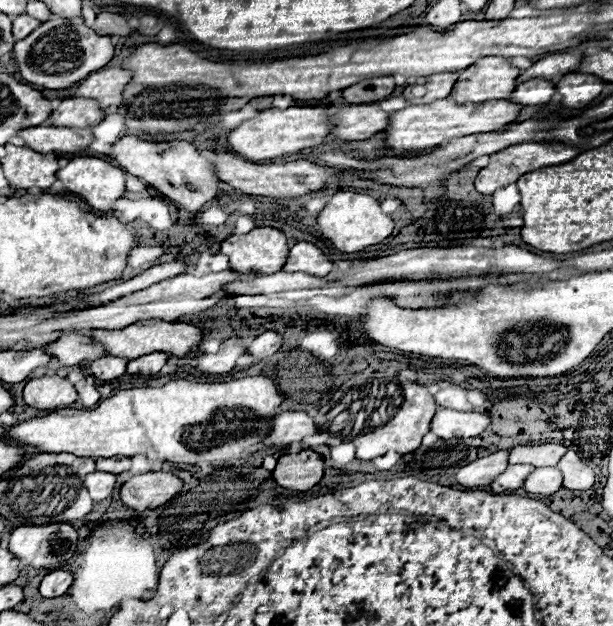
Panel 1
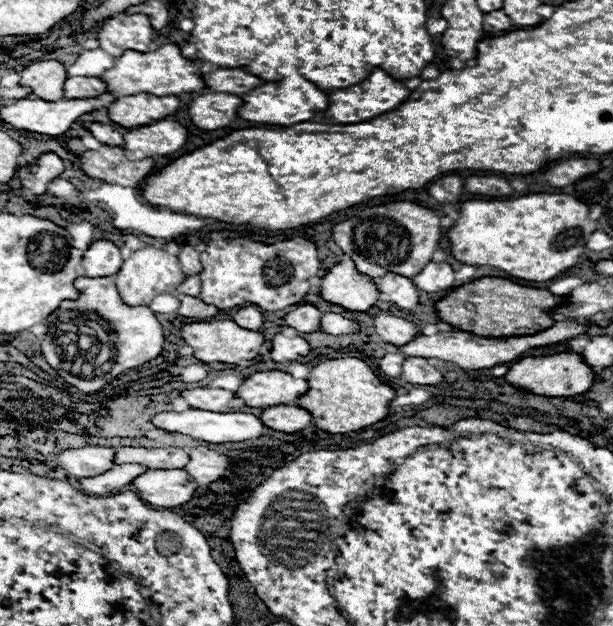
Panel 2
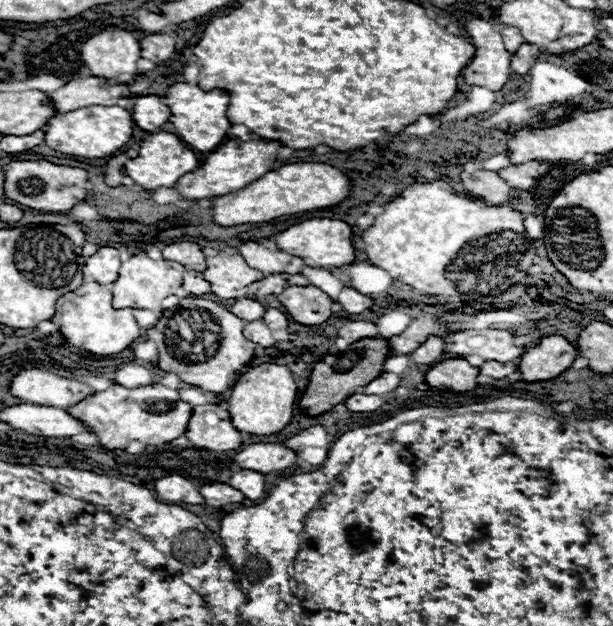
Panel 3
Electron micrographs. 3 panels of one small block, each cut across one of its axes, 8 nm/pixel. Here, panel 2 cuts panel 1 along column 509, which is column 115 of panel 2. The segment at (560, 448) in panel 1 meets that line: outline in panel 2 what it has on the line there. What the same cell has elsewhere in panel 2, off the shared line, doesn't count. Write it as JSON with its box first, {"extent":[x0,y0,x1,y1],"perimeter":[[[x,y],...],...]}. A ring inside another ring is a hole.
{"extent":[116,448,188,468],"perimeter":[[[118,448],[116,464],[144,464],[148,468],[184,468],[188,464],[188,452],[182,448]]]}

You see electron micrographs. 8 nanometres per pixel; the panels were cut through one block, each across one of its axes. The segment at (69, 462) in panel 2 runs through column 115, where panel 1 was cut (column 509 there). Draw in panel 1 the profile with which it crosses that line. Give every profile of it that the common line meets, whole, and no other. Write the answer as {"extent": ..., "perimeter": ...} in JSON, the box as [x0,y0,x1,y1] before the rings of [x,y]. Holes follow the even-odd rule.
{"extent":[456,450,510,490],"perimeter":[[[498,450],[494,454],[488,454],[484,458],[478,458],[464,468],[458,470],[456,480],[460,486],[472,490],[472,488],[486,488],[508,468],[508,454],[510,450]]]}

